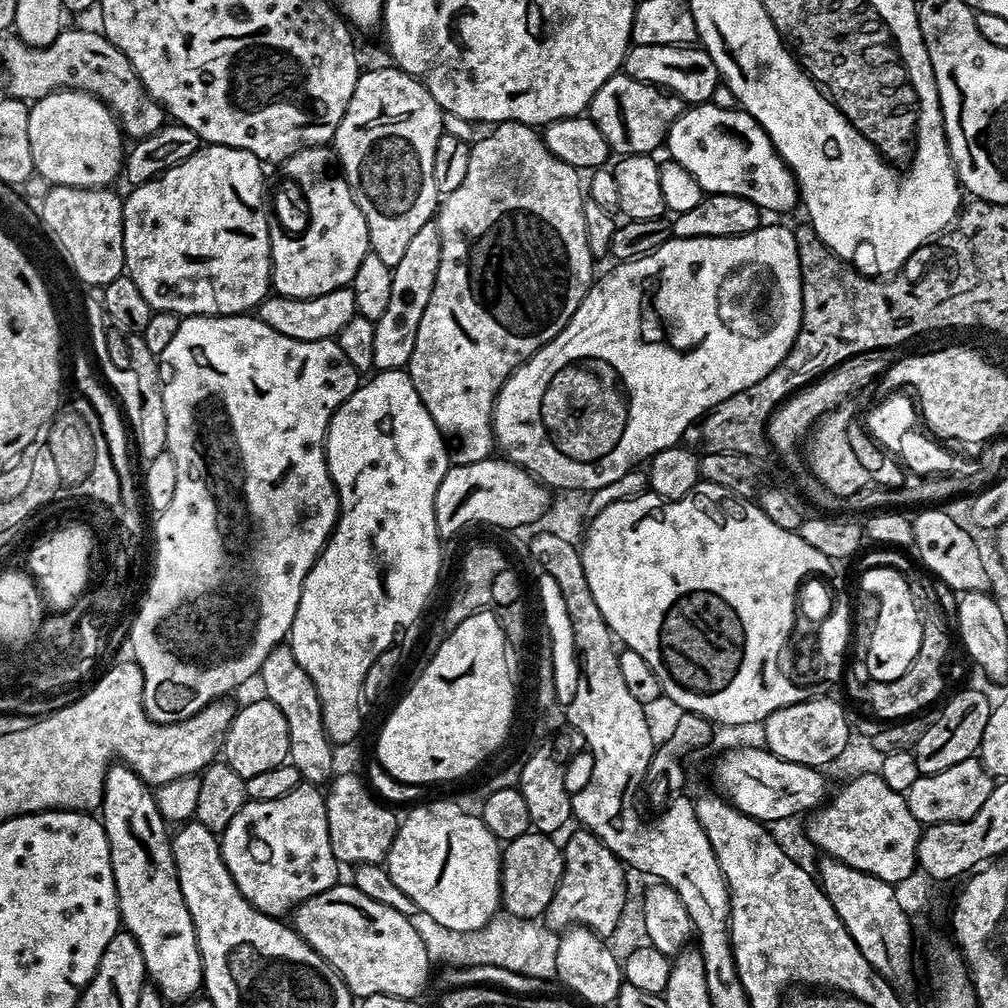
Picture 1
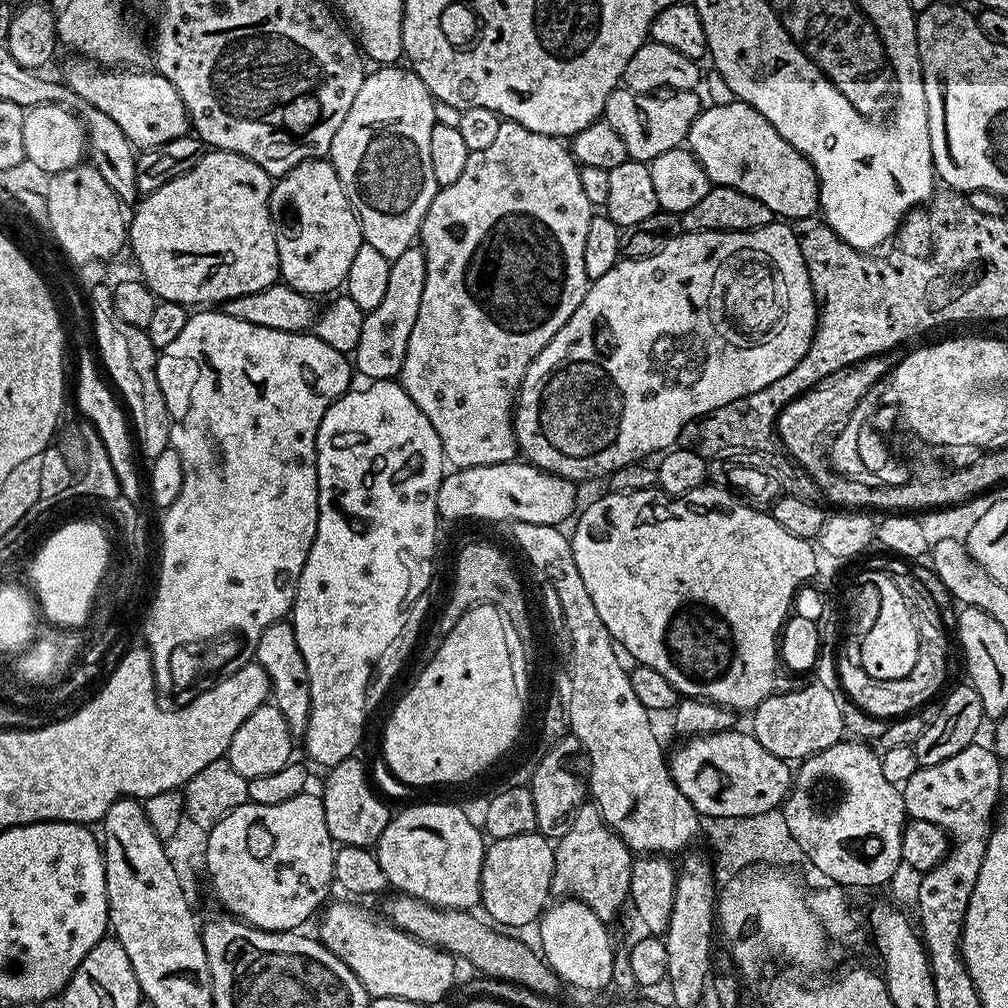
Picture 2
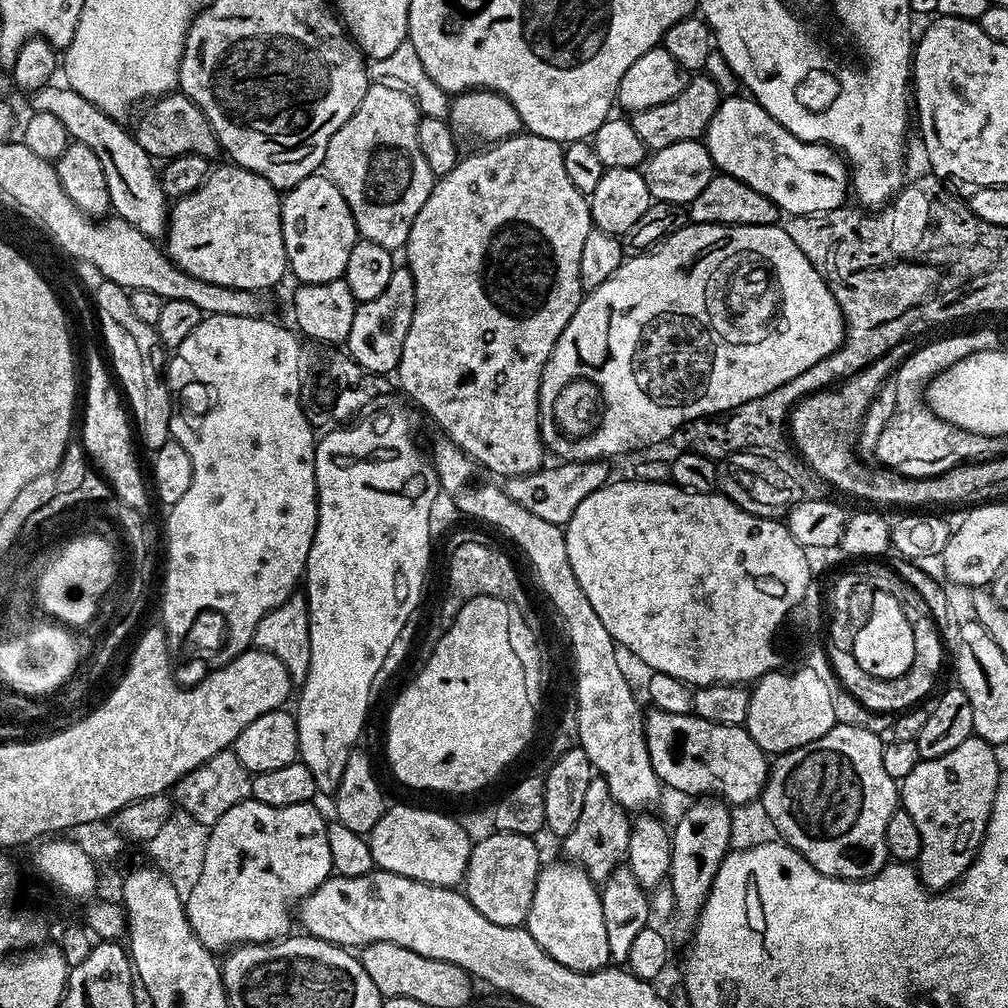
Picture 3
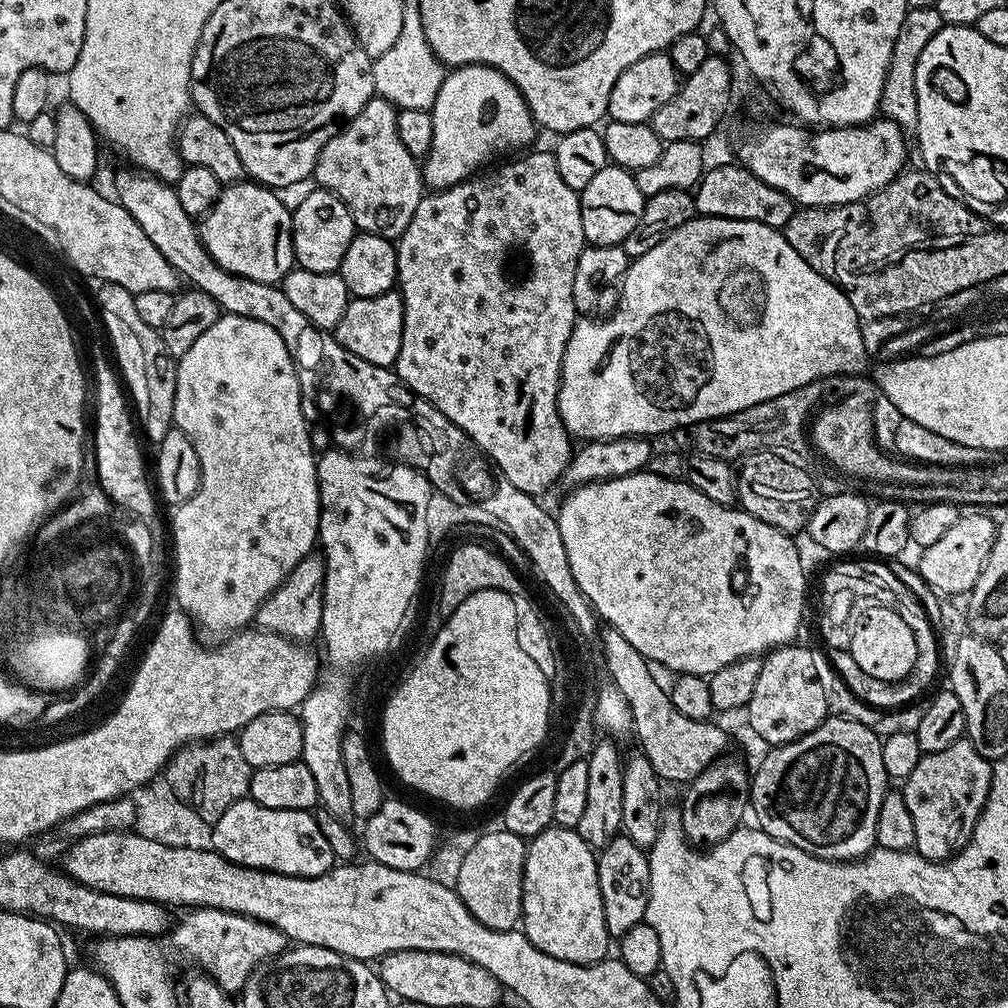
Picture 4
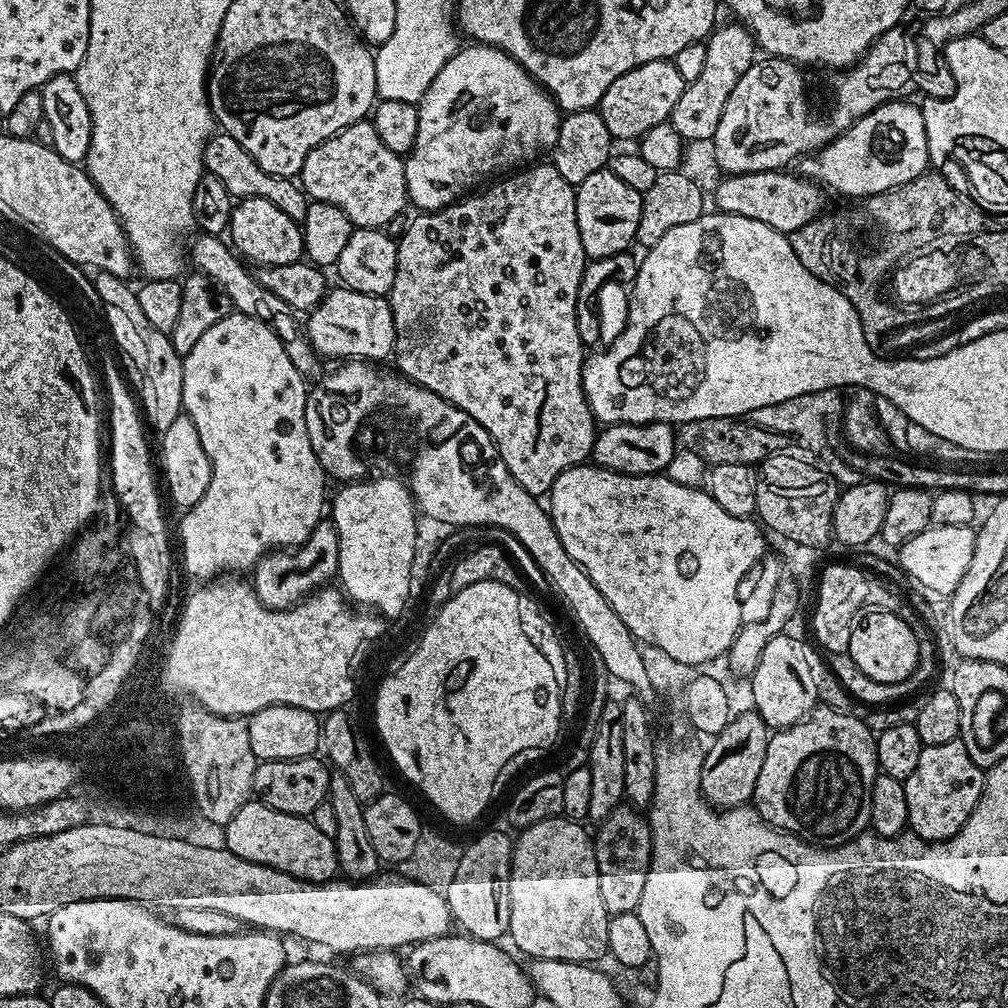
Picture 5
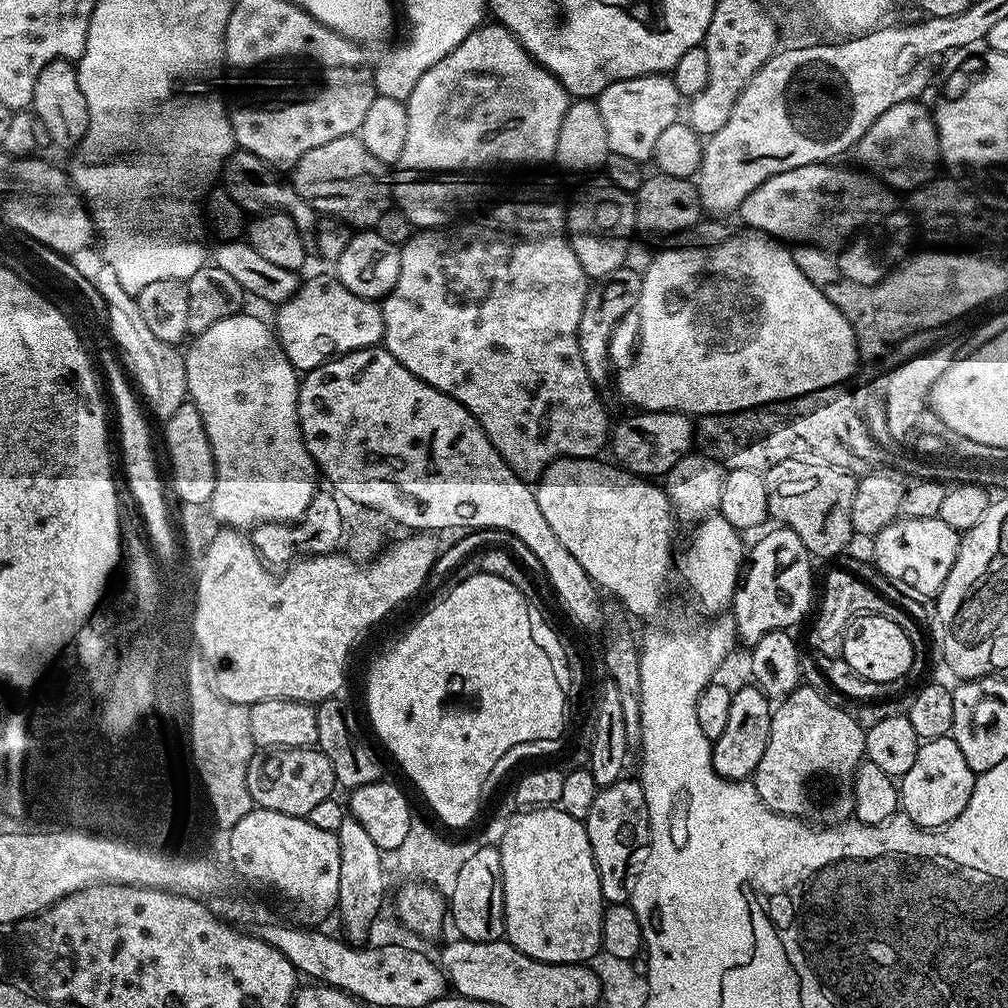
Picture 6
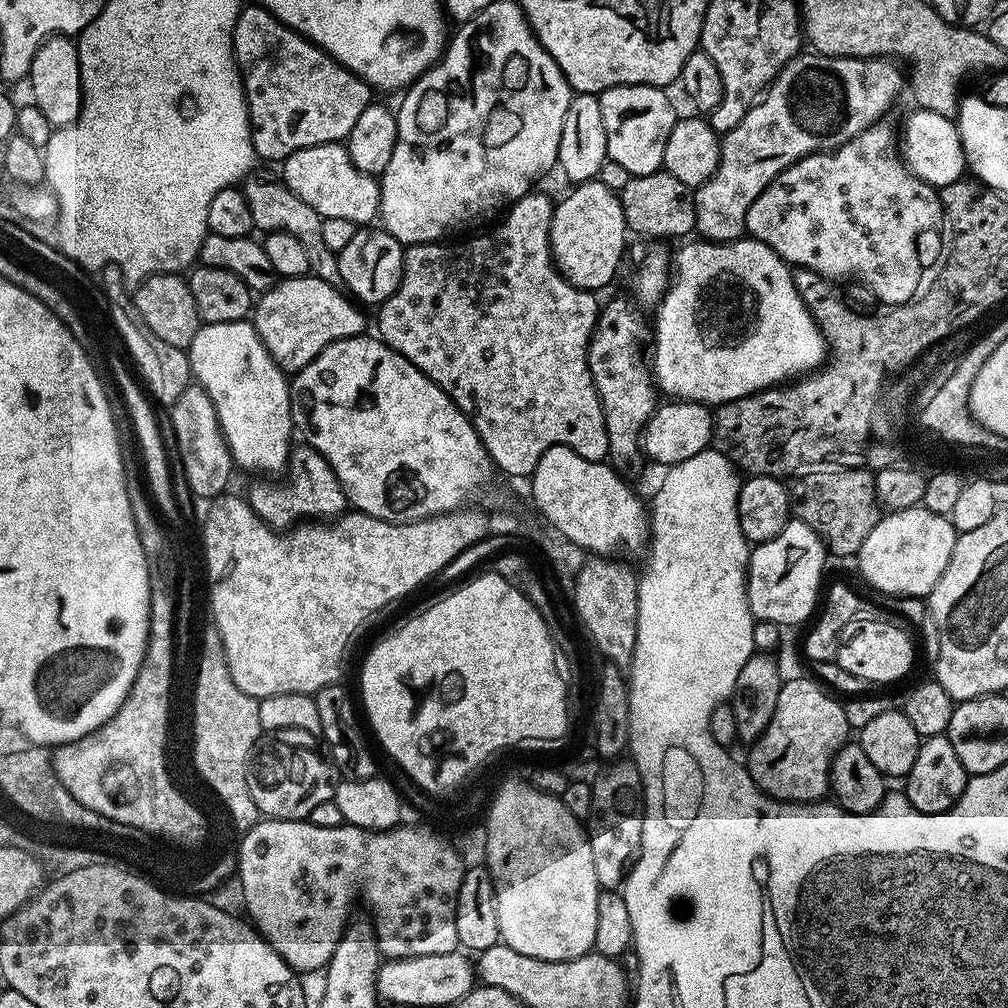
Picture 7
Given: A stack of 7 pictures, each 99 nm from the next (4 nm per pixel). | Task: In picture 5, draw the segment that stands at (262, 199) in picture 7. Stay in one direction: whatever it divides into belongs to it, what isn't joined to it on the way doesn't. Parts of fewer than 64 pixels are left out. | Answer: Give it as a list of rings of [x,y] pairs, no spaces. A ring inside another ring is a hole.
[[[220,130],[213,135],[208,149],[204,151],[204,166],[207,175],[219,178],[222,186],[226,186],[226,190],[237,201],[251,196],[266,198],[270,202],[274,202],[274,206],[278,206],[278,210],[290,214],[292,220],[303,222],[306,218],[306,210],[310,201],[304,195],[304,189],[300,187],[299,183],[287,176],[275,176],[262,170],[262,166],[258,166],[258,162],[254,162],[254,158],[250,158],[250,154],[246,154],[246,150],[242,150],[242,146],[238,146],[238,142],[234,142],[234,138],[230,138],[230,134]]]

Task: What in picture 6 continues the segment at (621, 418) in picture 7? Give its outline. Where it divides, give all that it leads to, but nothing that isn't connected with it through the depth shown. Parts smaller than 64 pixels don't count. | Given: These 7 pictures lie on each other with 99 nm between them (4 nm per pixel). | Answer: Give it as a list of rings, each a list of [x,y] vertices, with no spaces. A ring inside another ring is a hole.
[[[625,266],[614,270],[610,274],[599,277],[589,287],[586,294],[586,302],[582,306],[582,318],[578,318],[578,350],[582,354],[582,362],[586,366],[588,376],[592,379],[592,383],[600,386],[608,376],[608,343],[612,340],[612,331],[620,324],[620,319],[624,315],[631,313],[636,307],[636,300],[640,297],[640,277],[639,271],[635,272],[631,266]]]

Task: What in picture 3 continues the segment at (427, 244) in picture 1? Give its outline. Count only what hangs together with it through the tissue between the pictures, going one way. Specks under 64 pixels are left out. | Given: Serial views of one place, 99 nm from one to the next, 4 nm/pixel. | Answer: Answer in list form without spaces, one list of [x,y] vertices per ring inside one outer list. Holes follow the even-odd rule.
[[[396,266],[392,269],[390,286],[378,294],[378,298],[357,303],[354,322],[350,325],[350,334],[346,341],[347,355],[357,361],[365,372],[391,374],[400,366],[402,342],[406,342],[406,333],[410,330],[410,318],[414,318],[414,278],[407,266]]]

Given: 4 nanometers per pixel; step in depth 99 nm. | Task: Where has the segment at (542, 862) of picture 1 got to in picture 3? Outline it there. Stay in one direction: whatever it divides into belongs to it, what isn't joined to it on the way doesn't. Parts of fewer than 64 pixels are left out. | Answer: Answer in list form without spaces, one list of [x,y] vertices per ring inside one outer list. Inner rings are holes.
[[[494,831],[488,838],[473,843],[462,891],[482,918],[490,918],[490,922],[498,922],[498,926],[511,928],[519,928],[527,921],[534,886],[542,867],[536,842],[531,836]]]

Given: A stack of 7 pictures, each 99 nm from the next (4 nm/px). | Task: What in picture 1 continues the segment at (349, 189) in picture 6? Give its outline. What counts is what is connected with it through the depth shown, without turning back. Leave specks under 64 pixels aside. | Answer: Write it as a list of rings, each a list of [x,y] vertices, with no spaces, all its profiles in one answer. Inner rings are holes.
[[[395,66],[388,68],[372,68],[361,71],[358,82],[354,86],[354,94],[350,94],[350,102],[346,106],[346,114],[342,114],[342,122],[338,122],[338,130],[334,134],[331,147],[334,149],[335,159],[338,161],[339,171],[342,173],[344,180],[350,186],[354,202],[358,202],[358,210],[368,223],[368,247],[371,255],[382,258],[386,266],[396,268],[398,262],[402,259],[402,254],[406,254],[406,245],[422,226],[426,226],[435,217],[438,211],[438,193],[434,186],[434,150],[438,150],[438,138],[445,135],[444,131],[444,112],[438,106],[438,102],[426,90],[426,86],[420,80],[415,80],[410,74],[406,74],[402,69]]]

